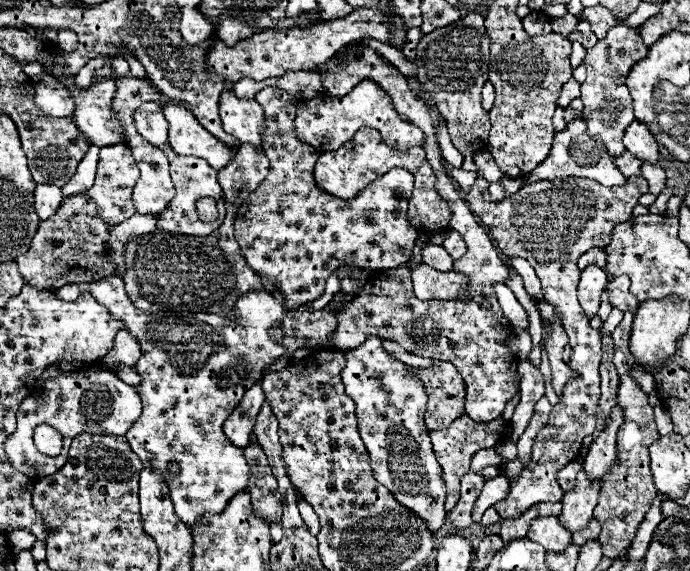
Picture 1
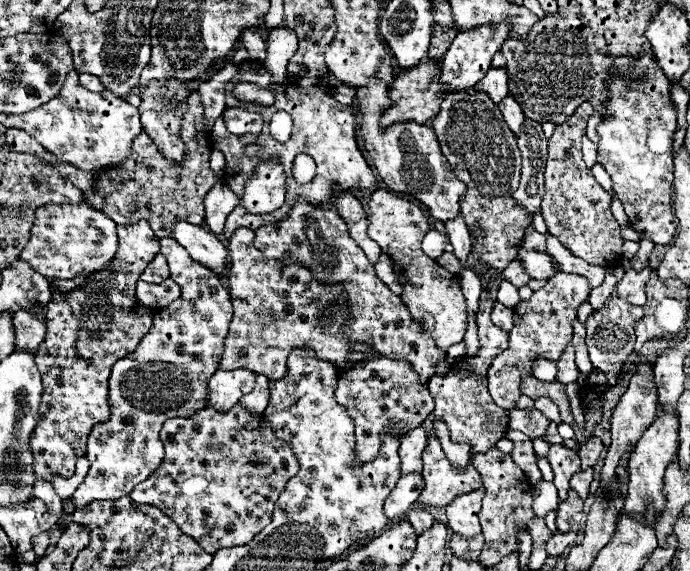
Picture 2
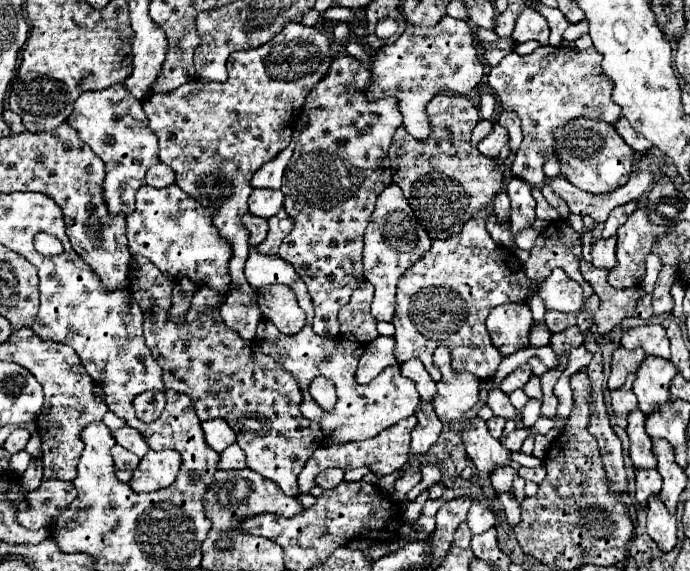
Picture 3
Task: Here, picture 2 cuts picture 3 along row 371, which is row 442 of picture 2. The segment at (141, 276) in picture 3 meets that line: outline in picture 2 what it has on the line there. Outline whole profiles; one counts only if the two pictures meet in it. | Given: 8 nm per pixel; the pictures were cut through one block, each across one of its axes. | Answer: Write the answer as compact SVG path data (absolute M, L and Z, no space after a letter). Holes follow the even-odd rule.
M236 404L228 412L216 412L204 408L190 418L166 420L160 430L160 440L164 442L164 460L152 472L148 480L138 484L130 498L138 504L152 504L170 516L182 532L200 542L206 552L218 552L220 548L234 548L246 544L268 524L272 518L272 508L280 488L284 488L288 476L296 476L298 460L292 456L290 444L278 440L268 428L264 416L252 416Z

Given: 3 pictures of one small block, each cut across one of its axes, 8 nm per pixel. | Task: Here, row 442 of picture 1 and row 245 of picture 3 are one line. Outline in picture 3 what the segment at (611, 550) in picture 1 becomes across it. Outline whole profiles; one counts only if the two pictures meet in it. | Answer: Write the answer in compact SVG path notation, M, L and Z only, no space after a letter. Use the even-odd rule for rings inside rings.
M646 206L630 214L626 224L618 228L618 246L616 246L618 264L614 270L610 270L608 276L610 286L618 290L640 286L646 274L646 256L650 254L654 240L664 234L666 226L650 222Z

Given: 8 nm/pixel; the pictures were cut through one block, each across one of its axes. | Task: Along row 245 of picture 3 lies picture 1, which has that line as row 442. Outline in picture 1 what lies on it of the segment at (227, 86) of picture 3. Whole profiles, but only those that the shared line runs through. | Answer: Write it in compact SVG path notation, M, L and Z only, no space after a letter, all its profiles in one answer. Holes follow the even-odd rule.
M254 384L244 394L242 402L238 404L238 408L224 422L224 434L234 446L238 446L238 448L246 448L248 446L250 434L254 432L256 416L260 412L262 402L264 402L264 392L262 392L260 384Z

